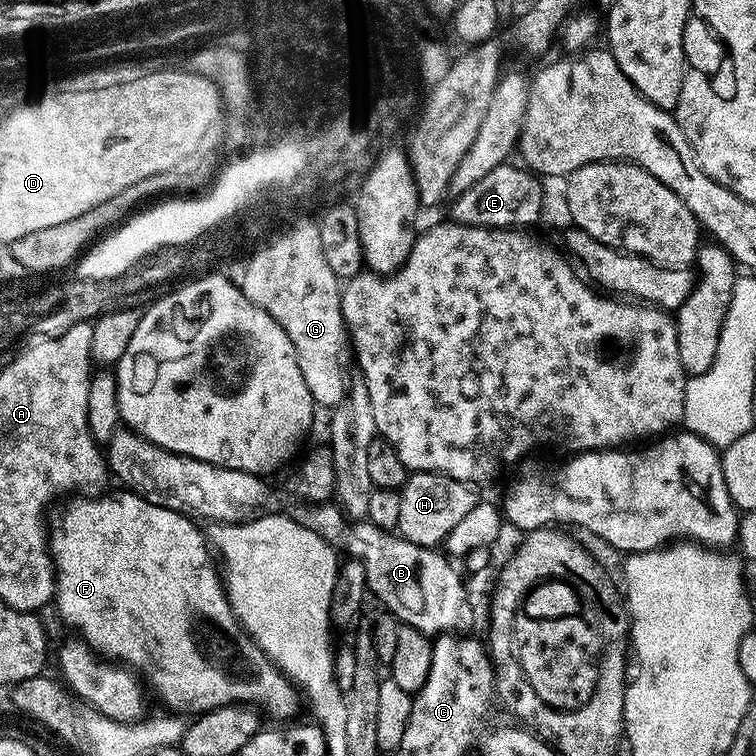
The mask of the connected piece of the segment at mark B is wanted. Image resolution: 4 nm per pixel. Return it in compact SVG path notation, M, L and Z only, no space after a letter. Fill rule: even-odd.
M296 502L293 505L290 509L292 519L306 526L306 530L314 530L314 534L321 536L327 544L340 550L345 548L349 557L362 562L369 593L373 597L376 595L401 625L423 632L429 638L469 631L472 604L468 601L463 578L452 565L455 563L443 551L420 548L395 531L369 522L353 523L335 502Z

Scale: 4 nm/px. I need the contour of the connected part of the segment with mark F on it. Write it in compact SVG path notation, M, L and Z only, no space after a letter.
M109 491L107 494L94 496L73 495L63 501L63 504L65 503L64 508L58 509L56 513L53 511L47 517L48 552L52 556L52 566L56 574L54 609L56 608L57 614L70 627L77 628L80 631L77 632L79 639L85 640L99 655L113 662L123 662L141 673L144 671L148 675L148 680L146 679L147 687L151 691L153 688L160 695L161 702L168 707L165 709L171 710L173 713L189 714L188 712L192 712L191 714L199 714L201 712L209 712L215 708L221 708L227 704L247 704L255 706L265 717L273 716L276 719L273 721L291 721L295 717L292 715L299 708L302 708L301 693L296 685L272 663L272 659L253 642L251 636L244 631L244 628L238 622L238 618L228 601L228 594L224 591L224 582L221 573L218 571L218 564L214 559L213 549L206 543L206 536L202 531L201 525L195 519L185 516L183 512L175 512L169 508L158 506L135 491L120 491L124 492Z

